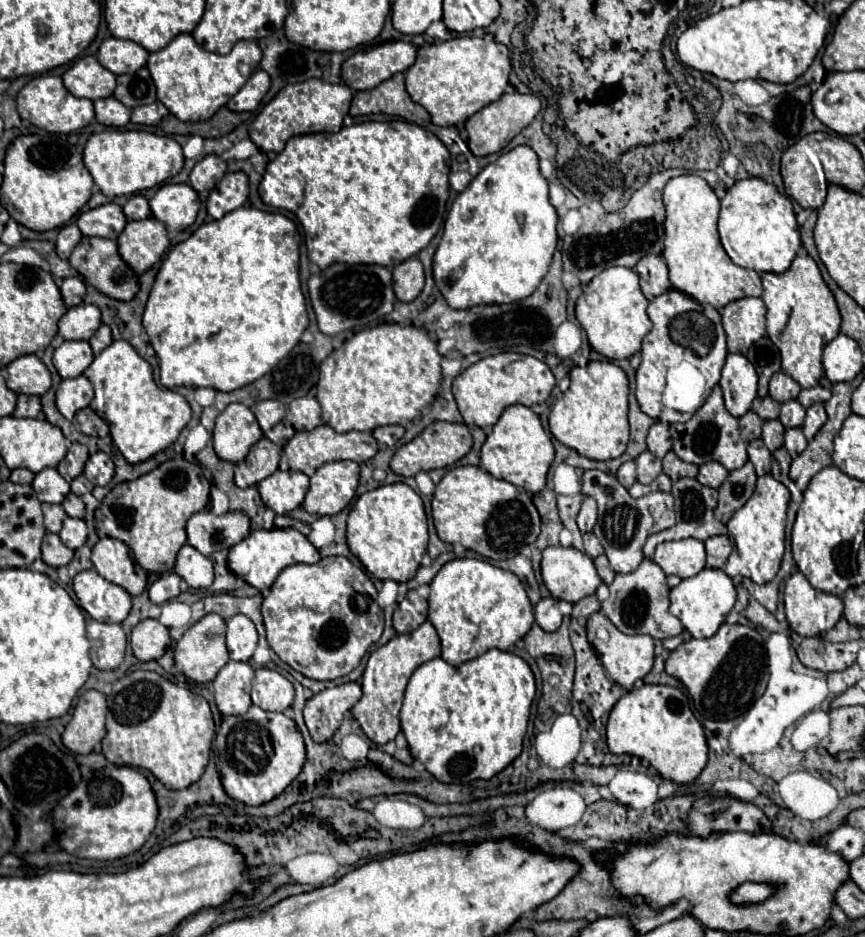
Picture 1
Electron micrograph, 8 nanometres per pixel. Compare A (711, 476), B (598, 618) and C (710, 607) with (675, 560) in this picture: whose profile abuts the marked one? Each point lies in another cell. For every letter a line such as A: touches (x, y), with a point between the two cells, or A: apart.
A: apart
B: apart
C: touches (694, 574)

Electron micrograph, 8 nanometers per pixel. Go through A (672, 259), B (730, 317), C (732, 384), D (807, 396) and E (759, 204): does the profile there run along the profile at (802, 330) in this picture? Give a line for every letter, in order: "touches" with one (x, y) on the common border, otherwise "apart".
A: touches (762, 285)
B: touches (765, 314)
C: apart
D: touches (812, 386)
E: touches (787, 269)

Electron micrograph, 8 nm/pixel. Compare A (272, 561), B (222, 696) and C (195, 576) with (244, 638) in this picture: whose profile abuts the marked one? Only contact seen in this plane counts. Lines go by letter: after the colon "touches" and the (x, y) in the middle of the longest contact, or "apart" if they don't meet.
A: apart
B: touches (238, 661)
C: apart

